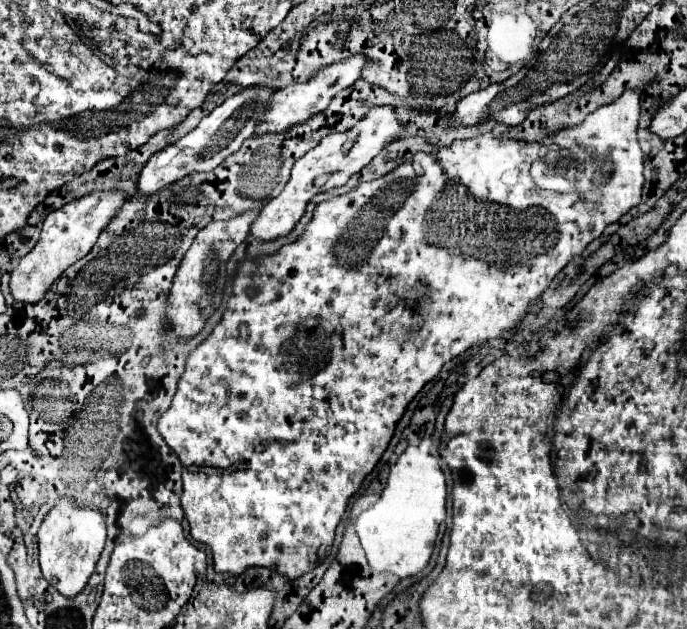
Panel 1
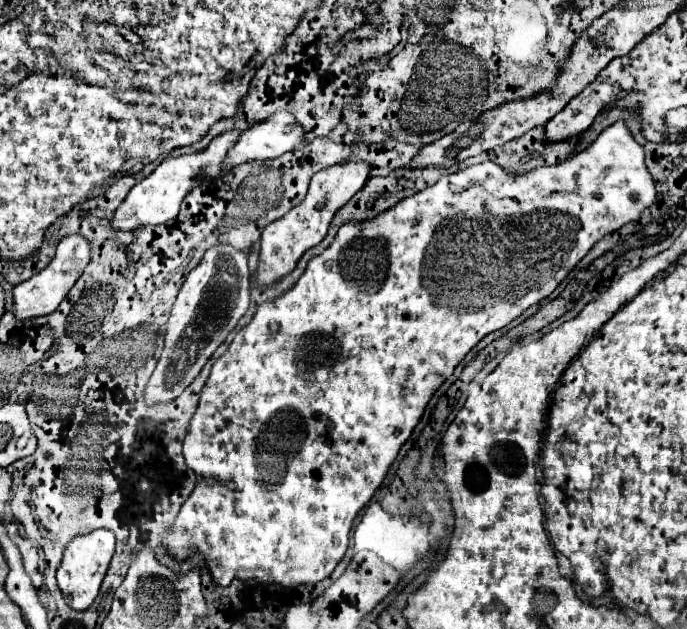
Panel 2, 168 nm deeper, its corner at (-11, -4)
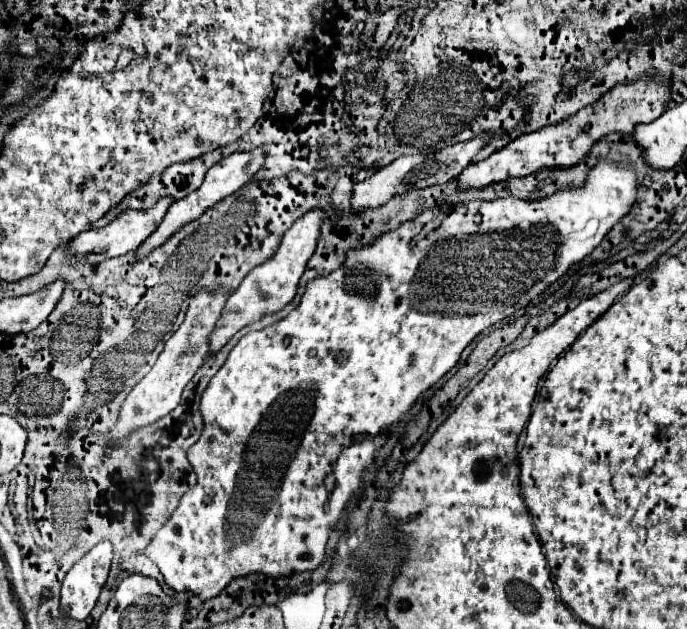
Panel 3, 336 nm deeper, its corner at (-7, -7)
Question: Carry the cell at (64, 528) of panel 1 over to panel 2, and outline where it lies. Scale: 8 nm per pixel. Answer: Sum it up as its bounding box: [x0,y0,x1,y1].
[56,528,116,610]

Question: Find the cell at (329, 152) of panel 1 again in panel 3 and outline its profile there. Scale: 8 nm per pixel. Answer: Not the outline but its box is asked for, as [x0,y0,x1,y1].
[210,209,324,353]

